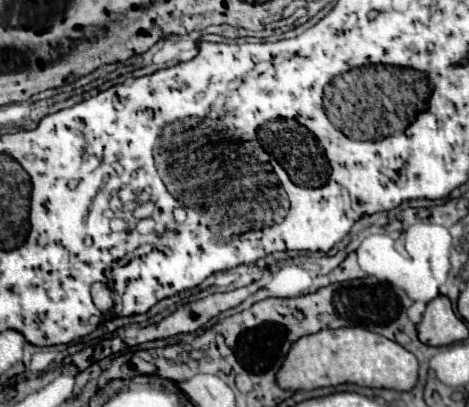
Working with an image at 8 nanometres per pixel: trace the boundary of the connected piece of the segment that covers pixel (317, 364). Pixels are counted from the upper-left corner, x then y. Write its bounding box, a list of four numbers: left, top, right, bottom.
[277,328,419,390]

